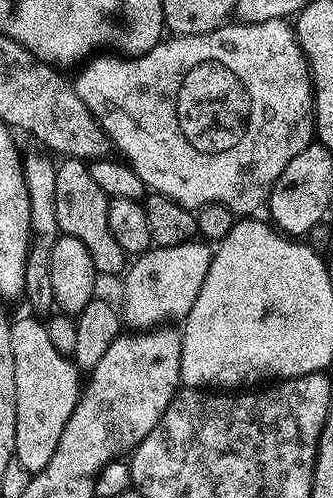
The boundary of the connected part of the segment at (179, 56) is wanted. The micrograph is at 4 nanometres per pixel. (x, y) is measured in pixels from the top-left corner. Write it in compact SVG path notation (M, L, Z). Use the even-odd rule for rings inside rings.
M272 19L271 21L263 21L262 23L243 23L240 21L230 21L225 24L224 27L215 29L211 33L206 35L179 35L176 37L169 37L164 41L158 41L150 51L146 51L145 54L136 57L121 57L125 59L96 59L96 57L90 58L88 62L80 68L81 72L78 73L77 79L72 80L73 88L75 93L79 93L79 101L83 101L83 105L87 105L87 109L97 123L100 123L102 130L105 131L105 135L110 141L110 144L114 148L117 147L121 152L119 152L120 158L124 162L128 163L130 167L135 169L135 173L139 173L139 177L145 183L146 188L150 192L166 195L169 199L174 199L179 205L190 209L196 209L198 207L206 207L208 203L218 203L223 205L229 211L232 211L234 216L237 217L253 217L258 214L257 210L264 208L269 202L269 194L271 189L275 185L275 181L279 181L279 173L283 173L283 169L287 169L287 165L293 160L298 153L303 153L303 149L307 149L309 143L314 142L315 139L315 120L313 118L313 78L309 76L309 63L305 59L305 54L303 49L299 45L297 40L297 32L292 26L284 19Z

